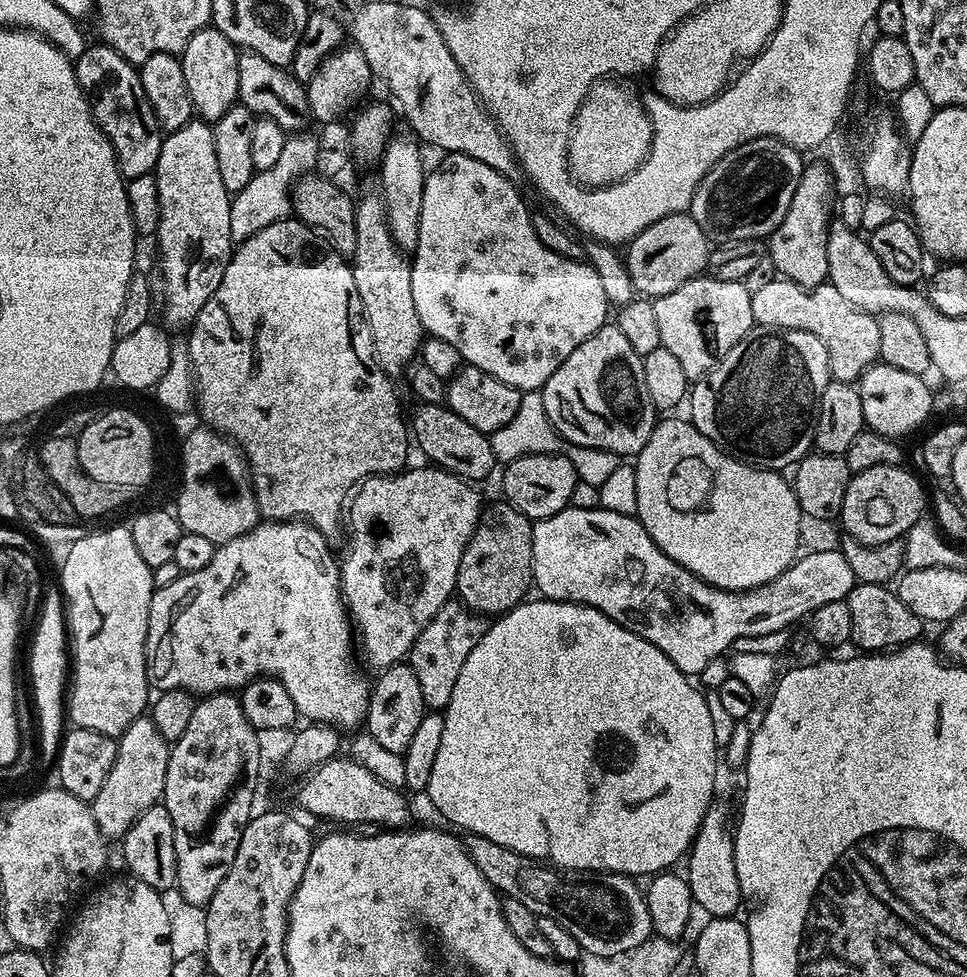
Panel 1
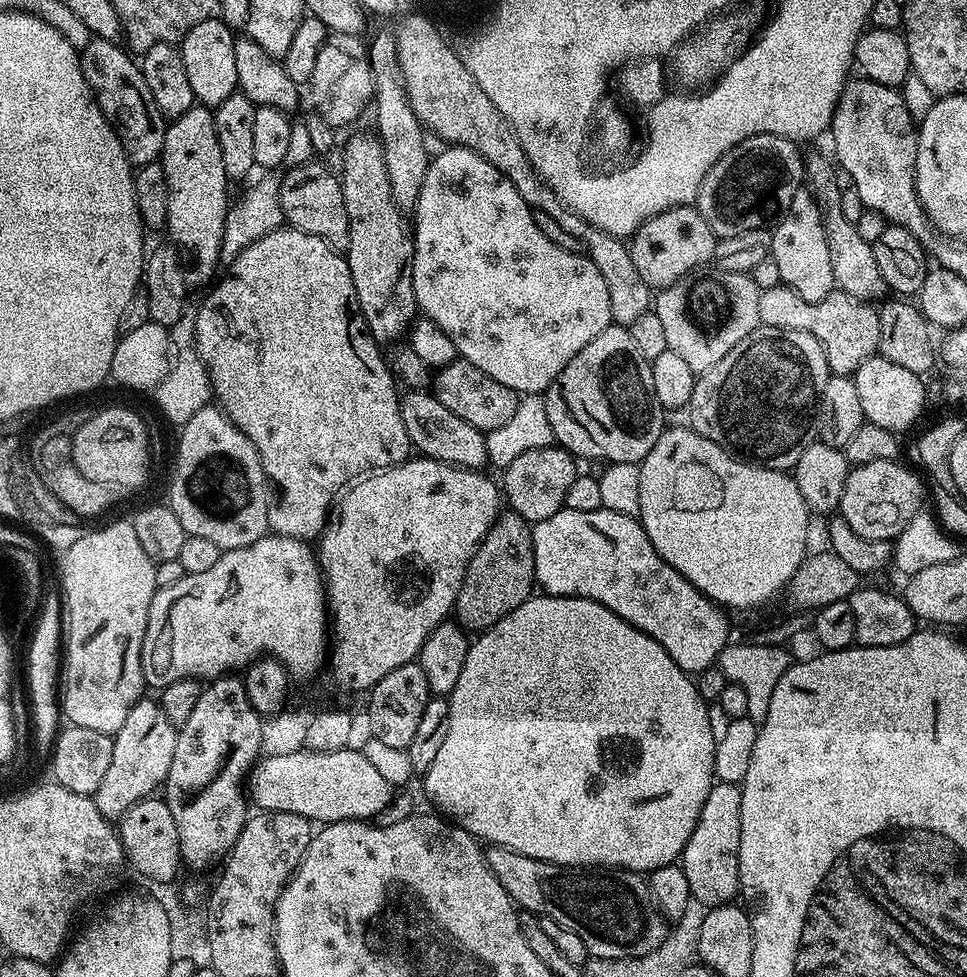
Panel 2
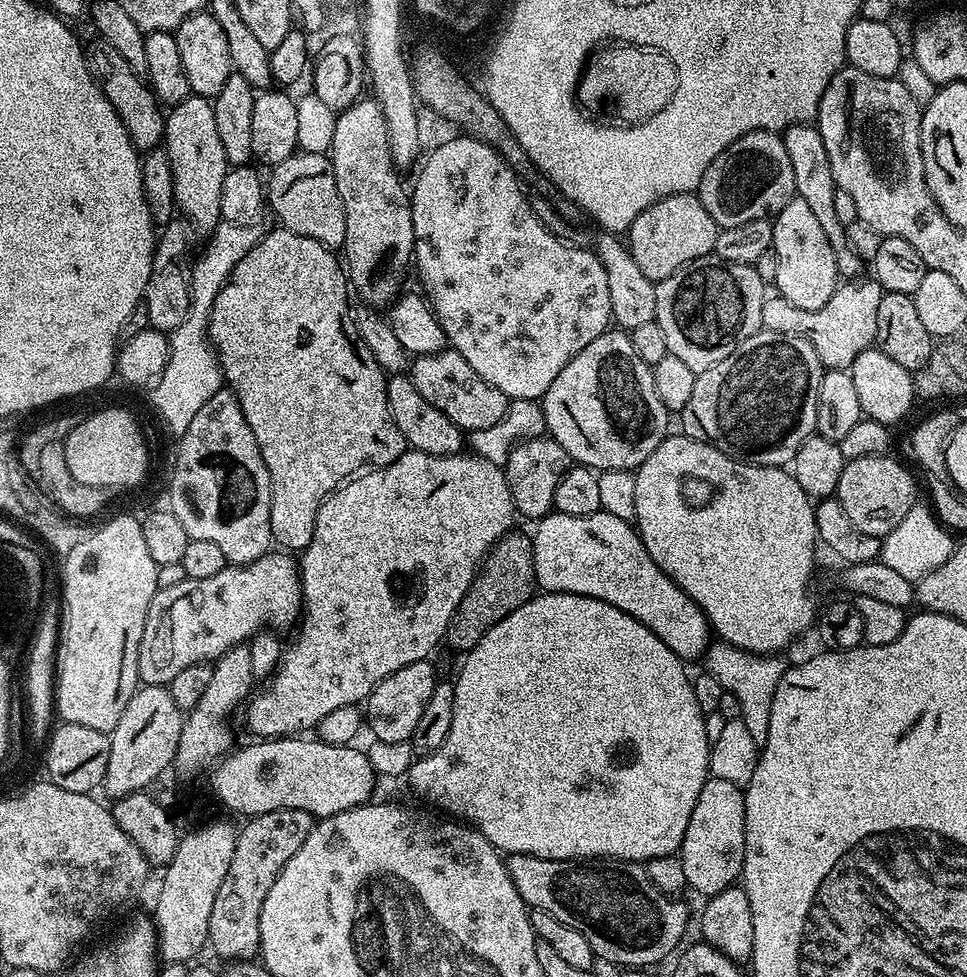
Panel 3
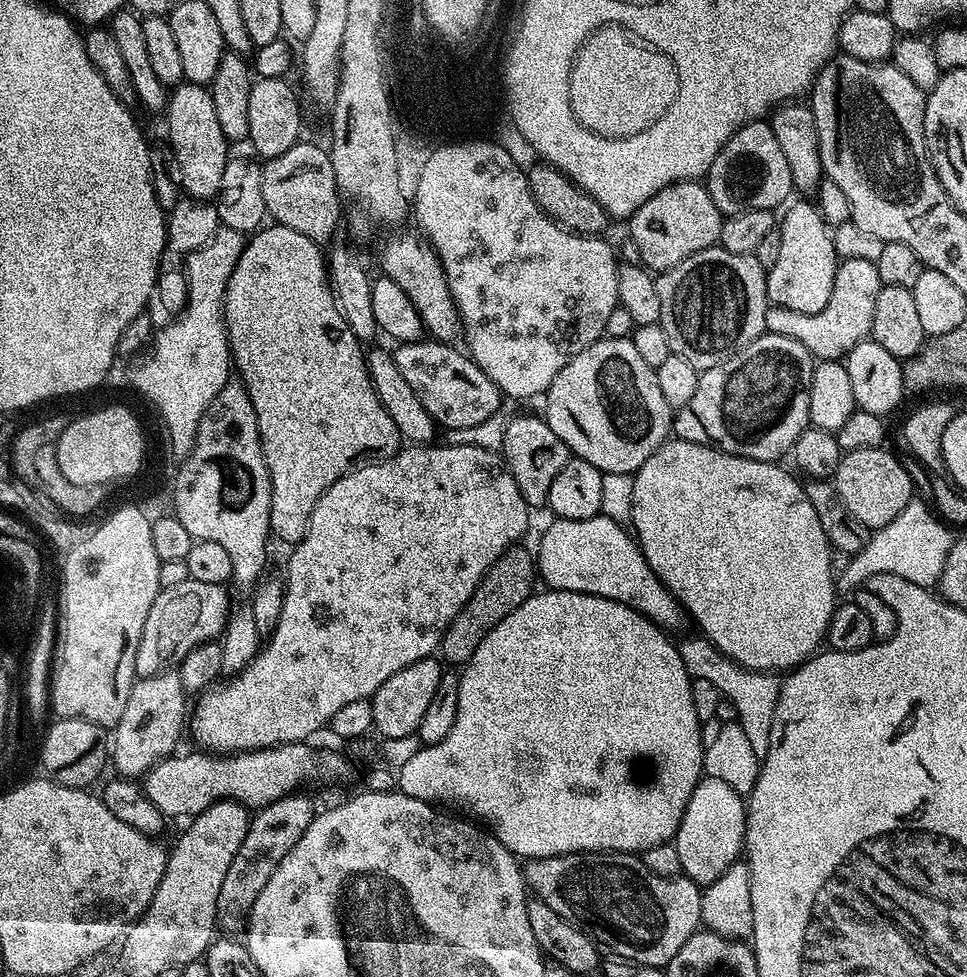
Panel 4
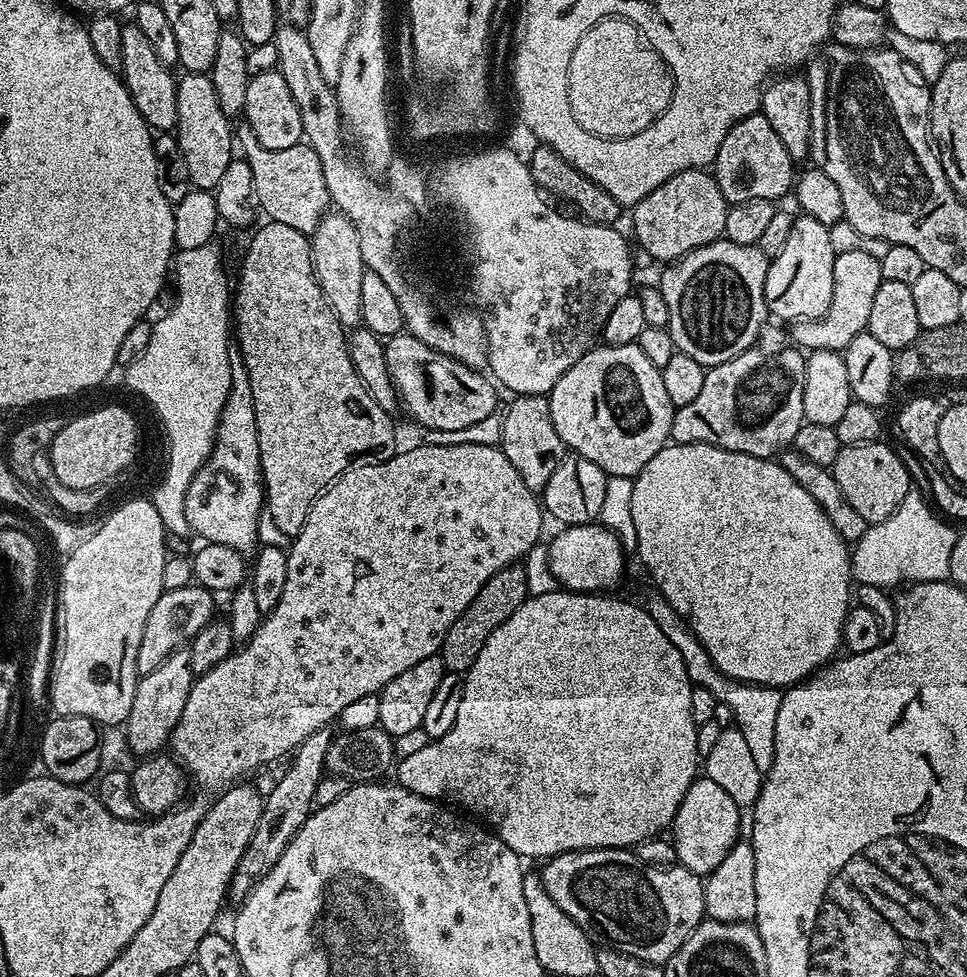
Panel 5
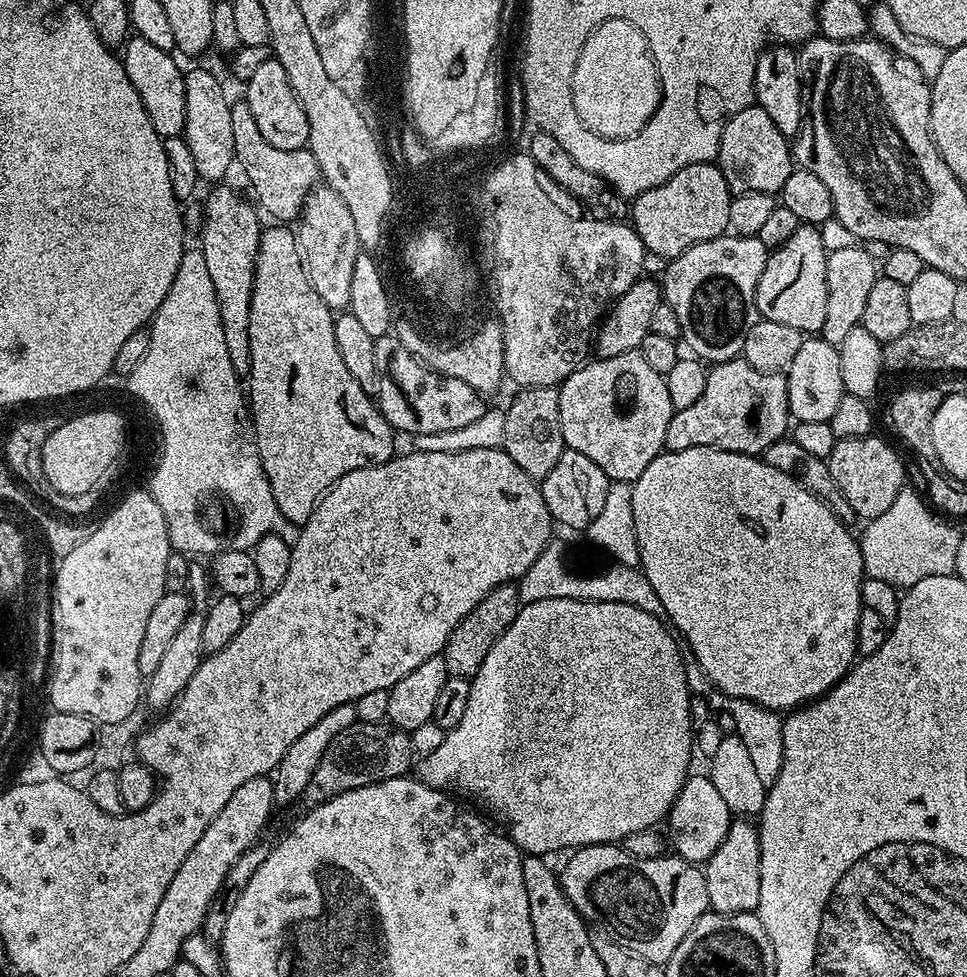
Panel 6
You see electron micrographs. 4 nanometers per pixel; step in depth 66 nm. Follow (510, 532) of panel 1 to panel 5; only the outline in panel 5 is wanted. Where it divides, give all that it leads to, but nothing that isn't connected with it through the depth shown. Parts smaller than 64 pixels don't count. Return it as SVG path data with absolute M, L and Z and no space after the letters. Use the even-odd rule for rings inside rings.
M514 563L509 568L498 570L498 574L494 574L494 578L490 578L486 586L478 590L474 602L466 606L454 626L450 626L438 653L444 660L445 669L461 674L468 672L470 666L474 666L474 658L478 658L482 646L486 646L486 638L490 638L490 634L494 634L494 630L498 630L498 626L502 626L502 622L506 622L506 618L510 618L510 614L514 614L514 610L518 610L518 606L522 606L528 597L526 570L523 566Z

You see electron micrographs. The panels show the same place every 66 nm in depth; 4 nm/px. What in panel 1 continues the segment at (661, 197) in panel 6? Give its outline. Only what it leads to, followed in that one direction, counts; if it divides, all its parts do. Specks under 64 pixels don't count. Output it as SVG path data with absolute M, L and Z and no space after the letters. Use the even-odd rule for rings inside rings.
M675 212L666 218L658 218L658 222L646 226L642 234L626 245L626 263L632 285L644 298L674 294L678 286L693 280L707 269L709 251L708 236L688 212Z

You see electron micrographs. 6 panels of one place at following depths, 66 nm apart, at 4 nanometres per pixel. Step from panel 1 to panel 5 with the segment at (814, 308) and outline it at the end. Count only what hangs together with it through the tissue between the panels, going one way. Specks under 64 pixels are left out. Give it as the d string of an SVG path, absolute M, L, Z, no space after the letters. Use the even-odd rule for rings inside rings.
M850 250L849 253L837 255L834 262L834 280L830 309L826 314L821 319L795 321L791 325L792 342L797 347L807 351L830 349L842 352L858 333L867 329L870 303L882 281L880 261L860 250Z

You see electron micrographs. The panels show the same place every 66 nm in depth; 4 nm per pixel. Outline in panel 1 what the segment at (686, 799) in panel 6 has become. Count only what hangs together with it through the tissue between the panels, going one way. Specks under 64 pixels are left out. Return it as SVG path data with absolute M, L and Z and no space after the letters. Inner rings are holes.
M714 802L709 808L708 812L702 818L702 822L700 823L700 829L698 830L698 834L696 835L695 840L692 842L692 846L690 851L686 856L686 865L688 864L688 872L686 871L686 879L690 886L690 890L692 891L692 899L696 901L699 905L703 905L705 909L707 909L712 917L718 916L736 916L739 913L739 908L741 911L742 908L742 897L740 895L740 887L738 886L738 870L734 866L734 832L730 827L730 820L728 824L728 808L724 804L720 804L720 802Z

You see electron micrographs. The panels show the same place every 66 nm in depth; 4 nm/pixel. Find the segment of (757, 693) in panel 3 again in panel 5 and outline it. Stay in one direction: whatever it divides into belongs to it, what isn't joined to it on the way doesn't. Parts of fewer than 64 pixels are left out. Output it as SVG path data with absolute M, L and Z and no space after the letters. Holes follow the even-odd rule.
M655 590L649 592L649 596L642 600L642 607L648 611L650 618L654 618L654 622L658 622L658 630L662 630L662 634L666 634L666 638L670 638L670 642L677 648L678 655L682 657L682 662L686 666L686 674L691 678L693 685L710 690L716 703L725 704L730 706L730 710L734 710L736 719L734 727L746 738L748 749L758 770L763 774L768 773L770 766L774 766L774 726L778 722L781 691L776 688L763 688L761 684L743 684L741 680L722 674L722 670L714 666L710 654L706 654L702 642L698 642L688 623L665 602L659 592Z

